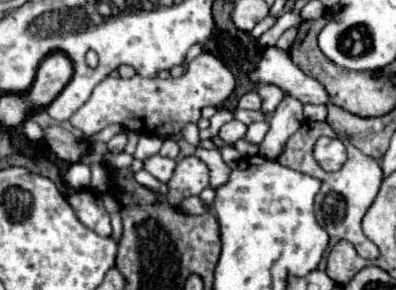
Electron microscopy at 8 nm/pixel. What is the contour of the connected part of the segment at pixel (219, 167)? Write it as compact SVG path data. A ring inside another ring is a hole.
M196 147L196 153L194 153L200 161L204 161L210 169L210 185L216 189L218 185L226 183L228 181L228 175L230 175L230 167L222 161L220 153L216 151L208 151L208 149L202 149L202 147Z

